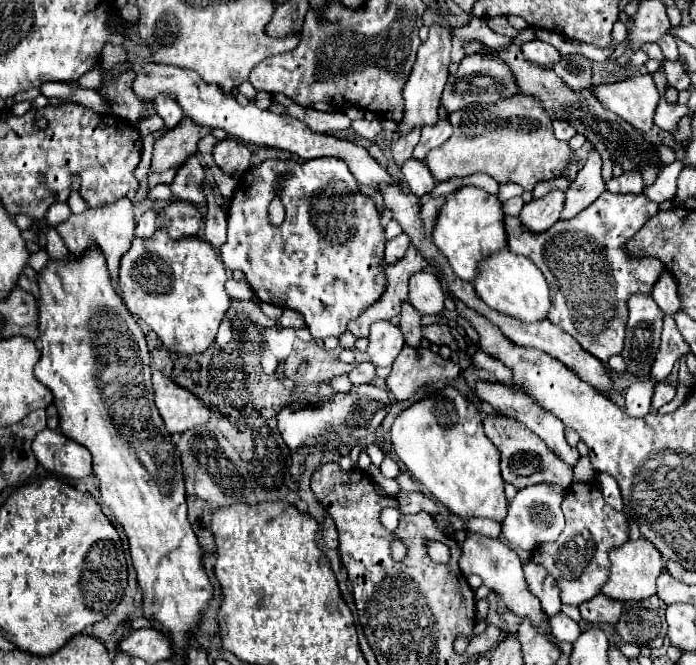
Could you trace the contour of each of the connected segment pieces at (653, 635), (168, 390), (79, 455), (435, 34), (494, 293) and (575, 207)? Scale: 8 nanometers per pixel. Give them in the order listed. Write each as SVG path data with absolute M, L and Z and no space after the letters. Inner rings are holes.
M653 595L641 601L623 603L623 615L617 623L617 631L623 641L639 647L661 647L667 635L665 603Z
M155 371L152 374L155 405L165 421L169 433L183 433L197 425L207 423L211 409L205 407L193 393L175 385L169 377Z
M45 429L37 433L33 441L33 453L37 461L51 473L59 473L71 479L85 479L91 475L89 449L77 445L57 429Z
M431 25L429 27L429 39L419 47L417 51L417 61L413 65L413 71L409 75L409 81L405 83L405 89L403 89L403 101L405 101L405 107L403 107L403 119L397 127L397 133L403 135L403 133L411 133L413 129L421 129L425 125L437 125L439 121L439 115L437 115L437 109L439 109L439 97L441 97L441 91L445 87L445 81L447 81L447 75L449 75L449 53L451 53L451 41L449 41L449 31L439 27L439 25Z
M499 251L497 255L487 257L479 267L479 275L473 281L473 287L477 295L491 309L515 317L523 323L537 323L547 319L549 315L549 305L551 305L549 285L543 273L537 269L537 265L523 255L515 255L511 251Z
M595 149L589 151L589 159L583 165L583 169L577 173L573 185L565 193L565 205L561 211L559 219L569 219L581 213L587 205L591 205L603 191L605 191L605 181L601 177L601 157Z

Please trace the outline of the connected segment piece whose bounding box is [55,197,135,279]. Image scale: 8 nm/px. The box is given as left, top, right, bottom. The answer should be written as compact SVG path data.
M121 197L121 201L113 201L113 205L99 205L95 209L85 209L79 215L71 215L67 221L59 223L55 229L63 237L67 249L73 257L79 257L91 243L97 243L101 253L107 259L107 267L109 267L111 277L117 279L119 259L131 247L131 241L133 241L133 229L135 229L133 203L127 197Z

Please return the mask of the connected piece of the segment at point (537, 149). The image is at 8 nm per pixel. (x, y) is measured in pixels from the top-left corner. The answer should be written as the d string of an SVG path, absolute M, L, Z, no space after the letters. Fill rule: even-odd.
M517 95L493 105L469 105L451 113L449 121L453 125L449 141L425 157L437 181L487 173L497 183L517 183L525 191L533 191L539 181L561 177L565 169L575 163L575 151L565 141L555 139L553 123L535 97Z

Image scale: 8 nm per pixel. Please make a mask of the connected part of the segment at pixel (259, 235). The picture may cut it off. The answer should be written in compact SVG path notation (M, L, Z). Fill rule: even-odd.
M319 157L313 161L305 161L305 163L297 163L293 159L289 161L279 161L279 159L267 159L259 165L253 165L251 169L247 169L243 173L243 177L239 179L239 185L231 197L229 203L229 213L227 213L227 241L225 245L221 245L219 255L221 261L225 263L227 269L231 271L241 271L245 275L245 279L249 281L253 293L263 301L263 303L273 303L279 305L283 309L295 309L305 317L307 329L311 331L311 335L315 339L327 339L327 337L339 337L345 329L347 329L347 321L357 317L359 313L363 313L363 309L367 309L371 303L375 303L385 287L385 275L383 275L383 247L385 247L385 239L383 239L383 225L381 225L381 215L375 207L375 203L369 199L369 195L359 191L357 181L351 177L351 171L347 169L345 161L335 159L335 157ZM273 197L279 197L281 203L285 205L285 221L281 227L271 227L269 219L267 219L267 207L273 201Z

